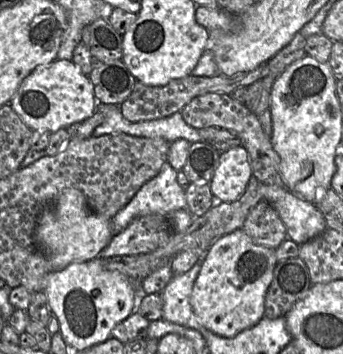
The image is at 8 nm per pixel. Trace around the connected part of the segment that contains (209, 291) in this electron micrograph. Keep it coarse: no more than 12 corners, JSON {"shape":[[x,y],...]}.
{"shape":[[242,229],[202,257],[190,304],[232,338],[264,317],[275,249]]}

